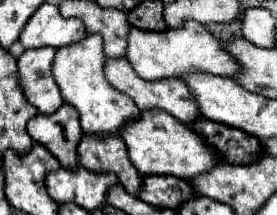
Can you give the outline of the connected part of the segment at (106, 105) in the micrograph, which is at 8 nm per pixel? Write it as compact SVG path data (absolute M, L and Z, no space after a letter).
M87 35L83 43L75 43L75 47L61 47L53 61L53 77L61 89L61 97L65 103L77 109L83 133L95 137L121 137L121 131L135 119L139 119L139 109L127 95L115 91L107 83L105 77L105 53L101 35Z

